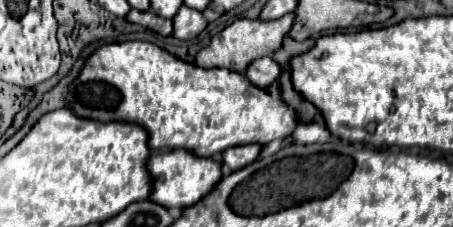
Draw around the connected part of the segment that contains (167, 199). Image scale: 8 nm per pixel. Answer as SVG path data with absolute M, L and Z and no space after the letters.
M186 150L152 152L148 158L148 174L152 176L152 200L164 208L186 208L204 198L222 178L222 164L212 158L198 158Z

